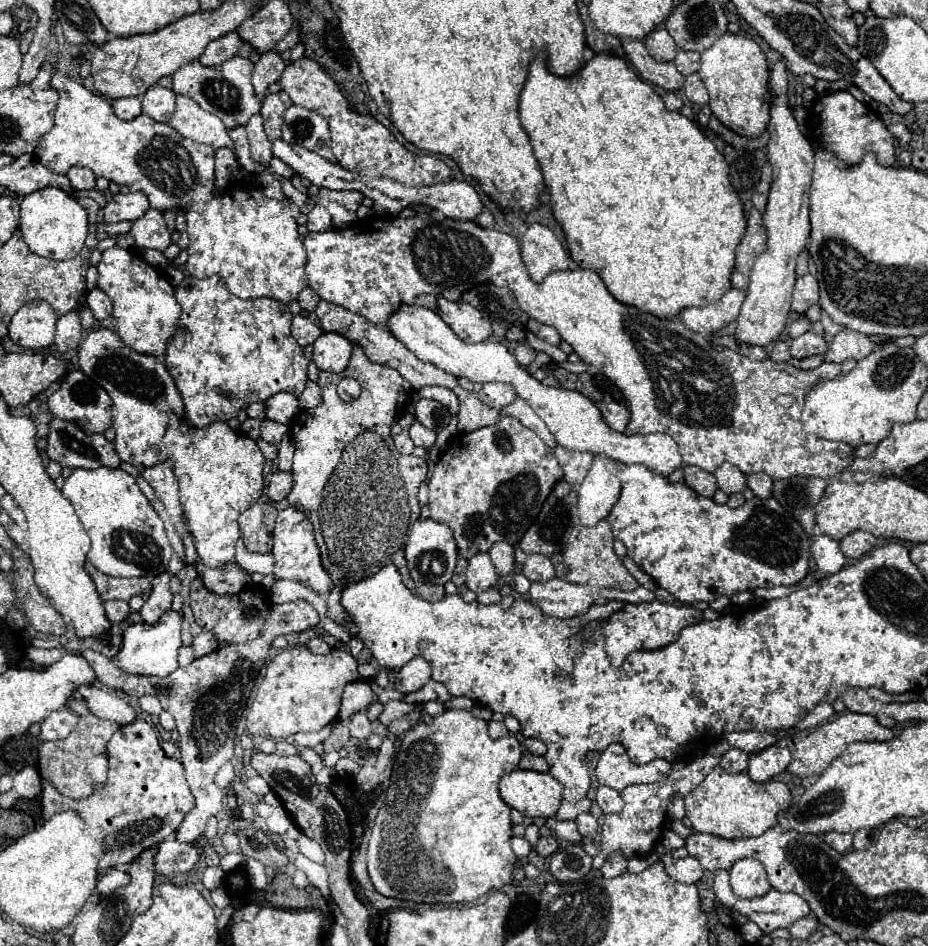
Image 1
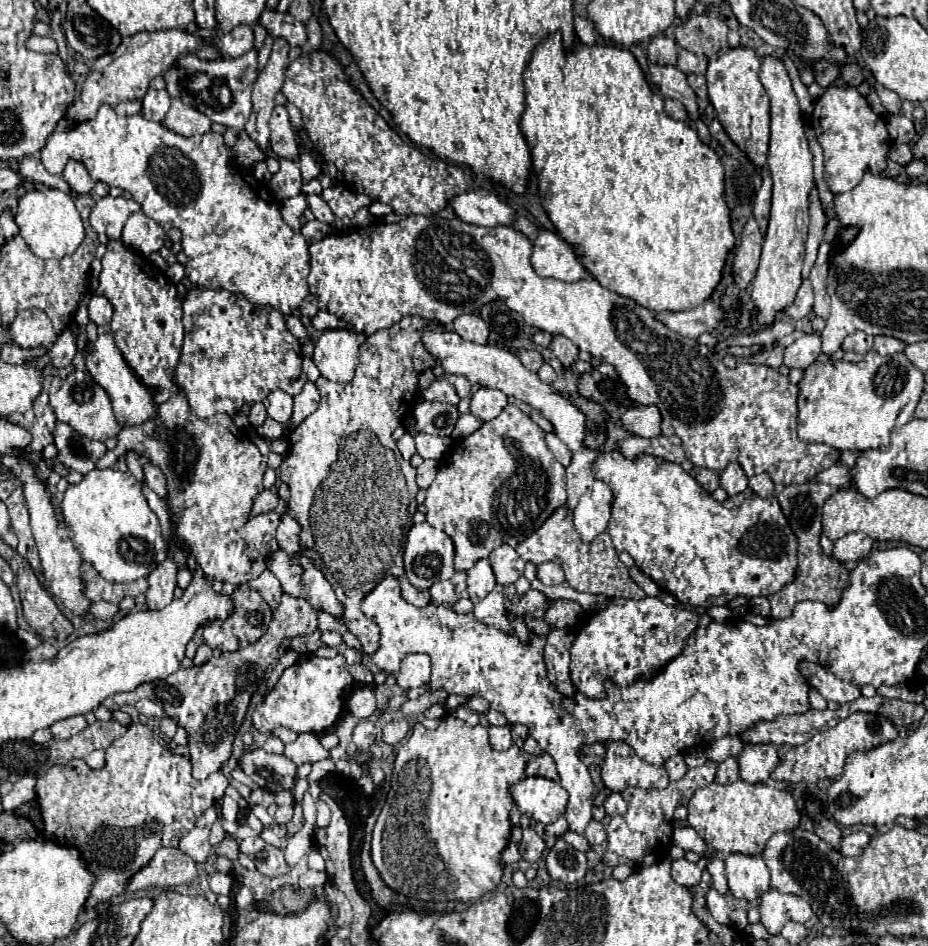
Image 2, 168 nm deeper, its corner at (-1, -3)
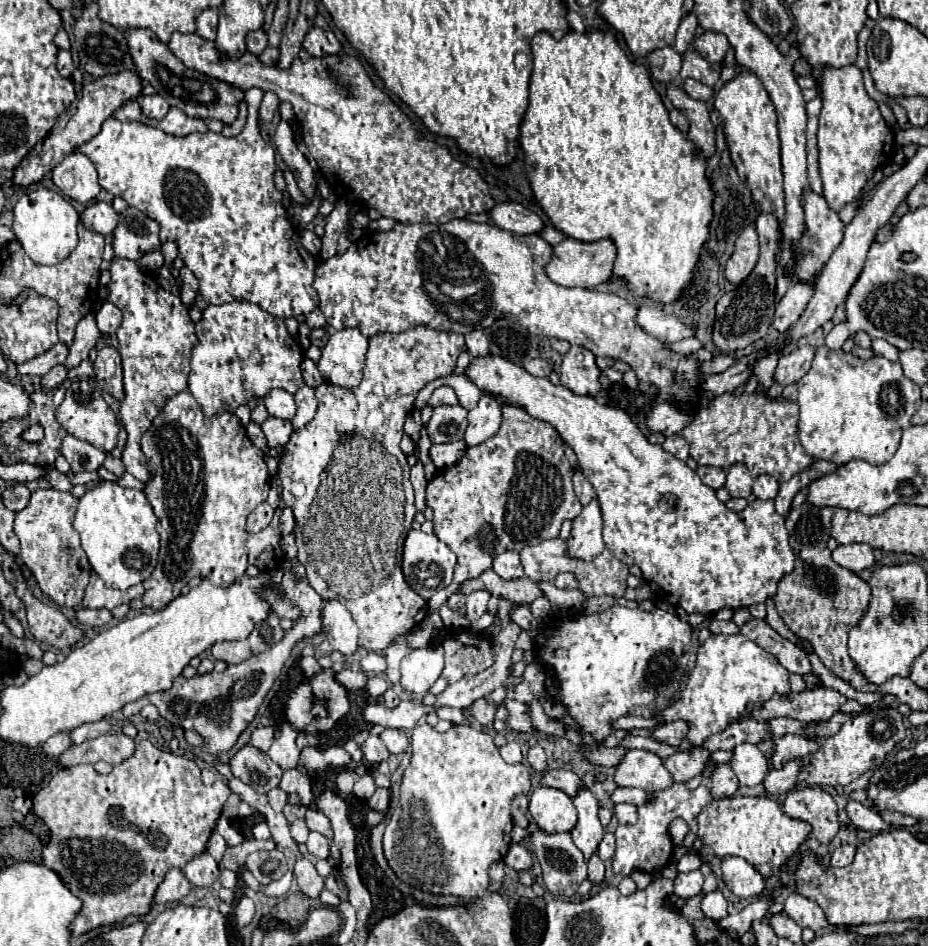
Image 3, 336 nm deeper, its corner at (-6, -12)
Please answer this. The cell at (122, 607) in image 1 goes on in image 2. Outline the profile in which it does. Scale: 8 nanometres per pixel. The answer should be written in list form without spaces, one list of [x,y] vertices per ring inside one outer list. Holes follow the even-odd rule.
[[[97,601],[91,603],[89,613],[95,615],[97,619],[113,619],[113,615],[119,611],[119,607],[115,603],[107,603],[107,601]]]

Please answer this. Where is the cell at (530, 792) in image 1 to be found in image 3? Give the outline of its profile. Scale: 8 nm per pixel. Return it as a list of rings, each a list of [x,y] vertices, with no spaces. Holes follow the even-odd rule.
[[[538,786],[530,794],[530,814],[534,824],[548,832],[570,832],[576,824],[576,808],[572,798],[562,790]]]

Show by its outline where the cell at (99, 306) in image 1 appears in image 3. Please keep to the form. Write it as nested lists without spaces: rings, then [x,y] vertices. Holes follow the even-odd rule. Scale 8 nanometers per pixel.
[[[104,302],[104,306],[96,314],[96,322],[98,322],[98,330],[102,334],[114,334],[122,322],[122,312],[114,304]]]

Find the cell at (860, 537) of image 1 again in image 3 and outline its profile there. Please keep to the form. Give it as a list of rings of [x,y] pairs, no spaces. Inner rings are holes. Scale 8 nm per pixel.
[[[848,544],[848,546],[838,546],[832,552],[832,558],[836,564],[840,564],[846,570],[860,572],[864,568],[874,566],[874,552],[872,546],[868,544]]]

